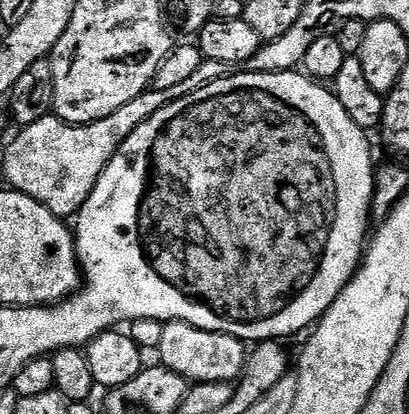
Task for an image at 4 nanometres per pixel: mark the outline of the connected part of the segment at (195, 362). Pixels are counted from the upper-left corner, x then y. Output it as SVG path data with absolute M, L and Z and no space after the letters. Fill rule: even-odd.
M165 322L162 344L158 348L159 365L187 378L189 383L230 382L235 383L244 370L250 353L249 347L241 338L222 332L210 332L189 322Z

